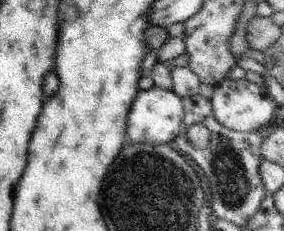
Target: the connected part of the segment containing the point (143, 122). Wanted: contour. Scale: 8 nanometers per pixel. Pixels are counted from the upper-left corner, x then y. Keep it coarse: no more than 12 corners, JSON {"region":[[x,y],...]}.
{"region":[[153,86],[139,92],[127,118],[133,144],[172,144],[182,97]]}

